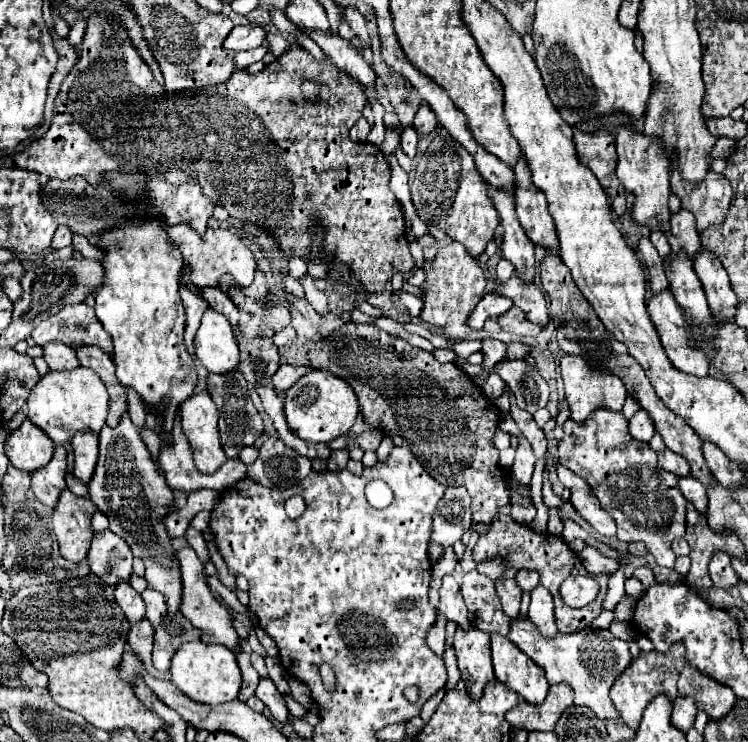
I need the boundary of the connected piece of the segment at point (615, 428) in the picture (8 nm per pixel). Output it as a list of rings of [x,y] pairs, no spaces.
[[[597,408],[585,422],[575,422],[573,418],[569,418],[565,420],[563,428],[565,428],[565,436],[557,448],[559,464],[573,470],[591,486],[601,506],[617,522],[617,538],[623,542],[637,542],[637,540],[645,542],[647,550],[653,554],[659,566],[673,568],[675,554],[671,550],[671,540],[683,538],[685,534],[685,504],[687,504],[685,496],[679,490],[677,476],[673,476],[671,472],[665,472],[657,464],[657,454],[651,450],[649,444],[635,440],[629,434],[629,420],[623,416],[623,412]]]

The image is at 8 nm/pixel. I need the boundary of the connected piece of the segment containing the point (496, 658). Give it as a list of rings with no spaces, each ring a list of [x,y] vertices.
[[[491,634],[491,656],[495,678],[505,682],[523,700],[531,704],[541,704],[547,696],[549,682],[545,680],[545,670],[537,668],[525,652],[521,652],[507,636]]]

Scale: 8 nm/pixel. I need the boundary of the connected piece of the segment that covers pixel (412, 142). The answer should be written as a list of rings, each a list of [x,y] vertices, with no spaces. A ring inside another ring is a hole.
[[[409,126],[409,128],[403,128],[403,134],[401,134],[401,150],[403,150],[409,158],[415,158],[417,142],[419,142],[417,132],[415,132],[411,126]]]

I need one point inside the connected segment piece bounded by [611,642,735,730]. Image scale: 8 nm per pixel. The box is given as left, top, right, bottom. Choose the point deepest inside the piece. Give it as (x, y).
(651, 673)

